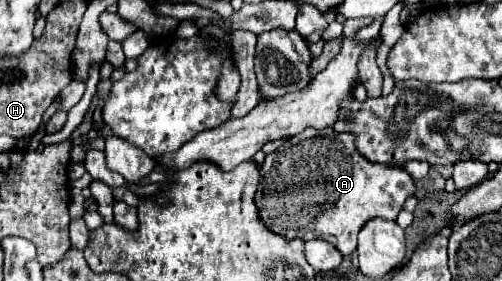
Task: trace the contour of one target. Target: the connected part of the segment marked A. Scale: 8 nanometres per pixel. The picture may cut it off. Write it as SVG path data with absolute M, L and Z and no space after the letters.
M327 127L305 129L303 133L289 137L277 151L265 155L255 203L259 205L259 215L273 233L283 235L285 239L323 239L333 243L343 255L351 255L357 249L359 229L373 217L395 219L405 199L413 193L415 183L403 167L367 161L355 149L355 133L335 133L333 127Z

